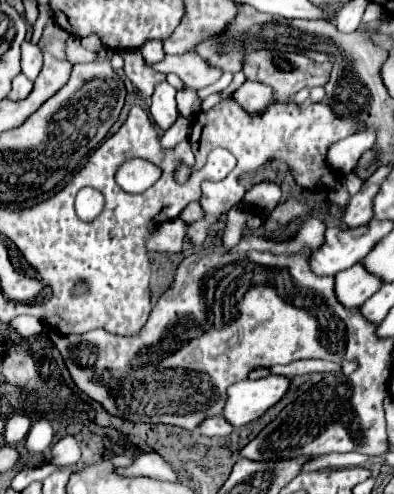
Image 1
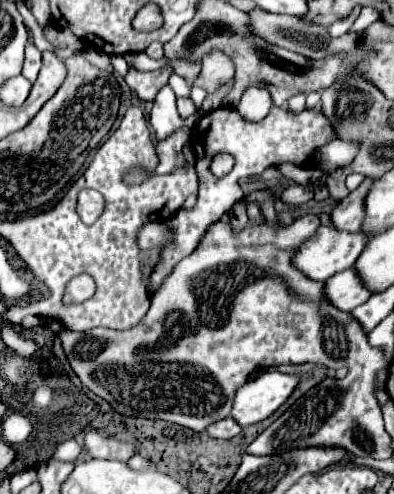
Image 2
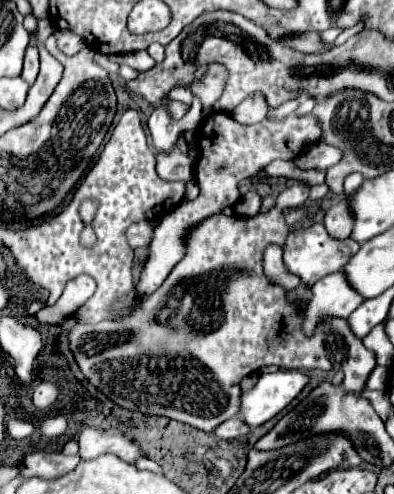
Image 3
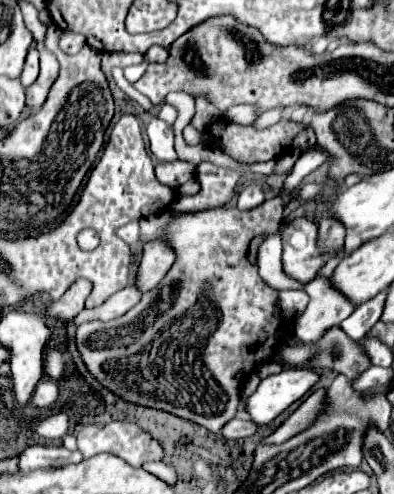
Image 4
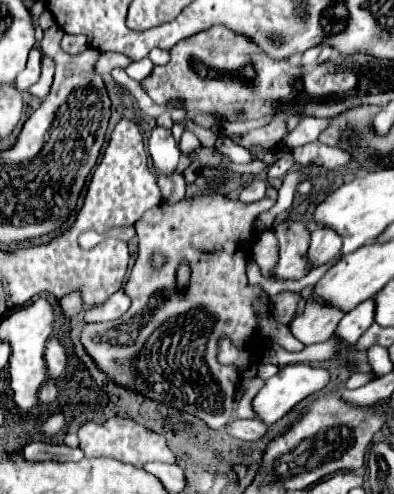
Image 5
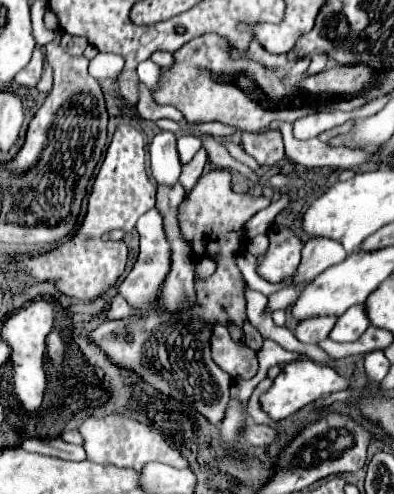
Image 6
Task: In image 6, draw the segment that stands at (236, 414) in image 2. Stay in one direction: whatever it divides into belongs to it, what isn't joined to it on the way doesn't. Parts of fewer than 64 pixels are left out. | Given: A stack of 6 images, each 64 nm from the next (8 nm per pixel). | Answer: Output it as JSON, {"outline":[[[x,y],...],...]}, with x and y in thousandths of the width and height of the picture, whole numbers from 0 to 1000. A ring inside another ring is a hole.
{"outline":[[[751,729],[751,733],[716,741],[716,753],[695,765],[690,781],[660,802],[660,822],[685,842],[685,850],[706,854],[706,850],[731,846],[736,838],[746,838],[766,822],[792,818],[843,794],[878,789],[878,785],[883,785],[883,773],[863,757],[853,757],[838,741],[802,737],[797,729]]]}

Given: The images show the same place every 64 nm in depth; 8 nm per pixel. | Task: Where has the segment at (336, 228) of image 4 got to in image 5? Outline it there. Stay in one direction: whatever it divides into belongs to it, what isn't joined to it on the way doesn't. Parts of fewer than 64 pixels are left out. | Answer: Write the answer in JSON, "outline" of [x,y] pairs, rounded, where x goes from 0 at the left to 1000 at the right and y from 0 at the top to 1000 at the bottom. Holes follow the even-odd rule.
{"outline":[[[807,457],[792,470],[792,490],[787,490],[787,506],[782,506],[782,522],[797,538],[827,534],[848,522],[863,518],[863,502],[868,502],[868,482],[858,470],[848,470],[832,457]]]}

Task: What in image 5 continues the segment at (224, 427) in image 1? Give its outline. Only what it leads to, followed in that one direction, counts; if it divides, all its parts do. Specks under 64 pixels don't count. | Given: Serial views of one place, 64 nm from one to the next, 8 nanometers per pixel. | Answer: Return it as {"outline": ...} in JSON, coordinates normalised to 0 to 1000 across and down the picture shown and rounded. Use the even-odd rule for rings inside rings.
{"outline":[[[599,846],[574,862],[574,874],[594,887],[609,887],[609,891],[655,891],[670,883],[675,862],[665,850],[650,850],[650,846],[640,846],[640,850]]]}

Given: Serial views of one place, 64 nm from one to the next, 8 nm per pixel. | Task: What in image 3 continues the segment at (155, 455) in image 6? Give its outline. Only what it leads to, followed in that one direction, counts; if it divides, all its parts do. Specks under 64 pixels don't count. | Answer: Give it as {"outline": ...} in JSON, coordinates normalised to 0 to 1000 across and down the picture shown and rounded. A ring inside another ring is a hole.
{"outline":[[[213,866],[203,874],[198,899],[203,899],[203,923],[213,931],[244,927],[254,919],[289,919],[315,935],[340,939],[340,931],[355,923],[355,903],[330,883],[315,883],[299,870],[254,874],[244,866]]]}

